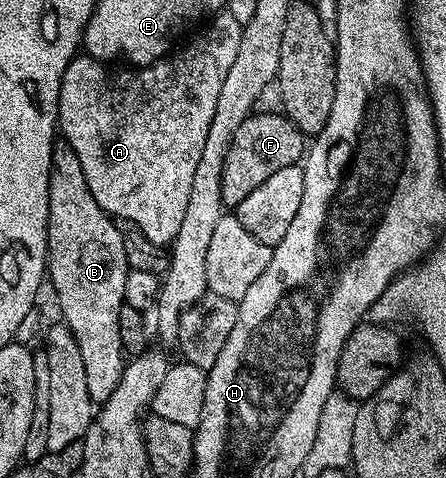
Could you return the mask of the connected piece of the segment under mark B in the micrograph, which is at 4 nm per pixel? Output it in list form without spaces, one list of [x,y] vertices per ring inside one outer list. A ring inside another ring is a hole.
[[[59,144],[51,151],[51,171],[49,172],[49,220],[47,221],[47,268],[49,286],[55,289],[59,310],[63,313],[62,325],[71,329],[73,340],[81,352],[85,366],[85,384],[89,386],[92,403],[102,404],[113,396],[113,388],[121,380],[125,365],[125,351],[121,344],[119,317],[125,305],[123,293],[129,267],[125,260],[125,244],[116,219],[107,214],[89,192],[85,184],[85,174],[73,151],[65,144]]]

